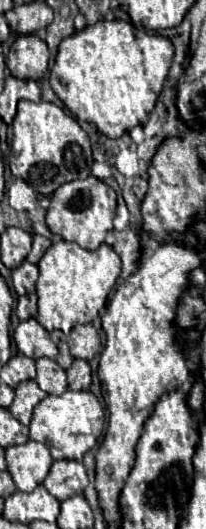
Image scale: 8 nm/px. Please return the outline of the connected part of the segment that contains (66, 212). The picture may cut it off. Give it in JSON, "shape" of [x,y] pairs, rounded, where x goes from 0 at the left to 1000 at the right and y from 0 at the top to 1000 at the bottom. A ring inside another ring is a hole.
{"shape":[[[383,338],[383,342],[335,342],[296,350],[257,369],[248,369],[248,388],[228,395],[228,429],[248,440],[286,444],[316,456],[364,456],[403,471],[461,474],[519,448],[519,440],[549,433],[549,374],[539,388],[539,357],[461,338]]]}

